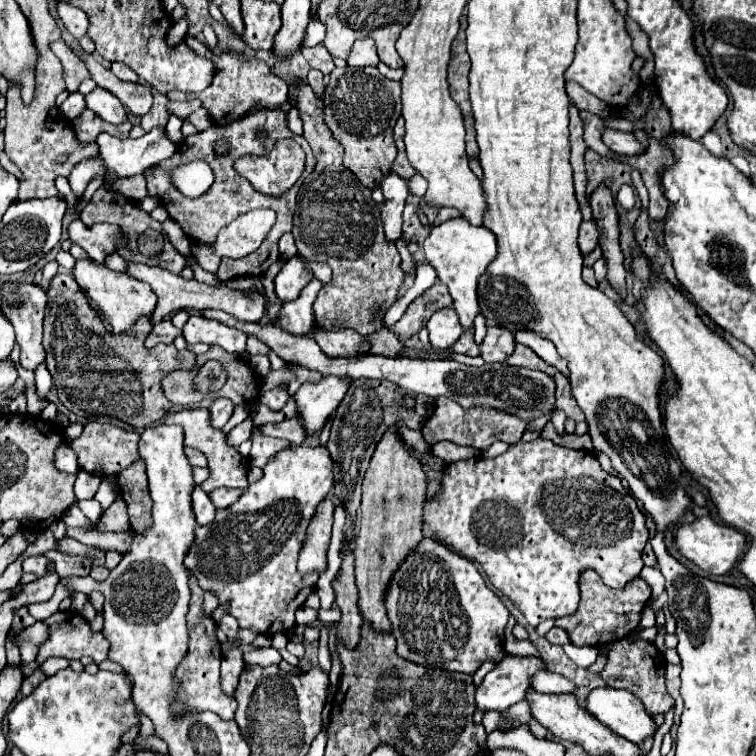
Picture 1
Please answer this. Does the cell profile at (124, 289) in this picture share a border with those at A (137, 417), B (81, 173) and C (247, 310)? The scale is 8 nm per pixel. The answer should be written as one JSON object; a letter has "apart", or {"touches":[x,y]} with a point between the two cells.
{"A":{"touches":[99,312]},"B":"apart","C":{"touches":[150,287]}}

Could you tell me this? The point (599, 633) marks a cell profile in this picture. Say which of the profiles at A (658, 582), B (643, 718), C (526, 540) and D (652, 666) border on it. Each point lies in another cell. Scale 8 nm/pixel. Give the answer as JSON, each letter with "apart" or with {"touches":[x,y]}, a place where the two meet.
{"A":{"touches":[649,586]},"B":"apart","C":{"touches":[602,583]},"D":{"touches":[619,639]}}

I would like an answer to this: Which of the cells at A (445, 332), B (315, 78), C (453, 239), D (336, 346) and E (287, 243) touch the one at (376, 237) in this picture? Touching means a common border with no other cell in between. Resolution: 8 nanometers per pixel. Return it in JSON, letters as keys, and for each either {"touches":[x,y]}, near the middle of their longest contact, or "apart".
{"A":"apart","B":{"touches":[314,92]},"C":"apart","D":{"touches":[342,329]},"E":{"touches":[294,242]}}

